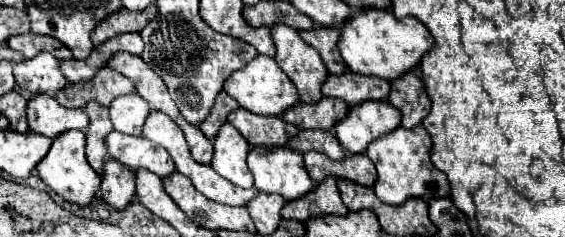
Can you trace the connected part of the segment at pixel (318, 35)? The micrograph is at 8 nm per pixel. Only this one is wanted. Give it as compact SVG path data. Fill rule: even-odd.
M319 27L319 29L311 29L311 31L299 31L301 39L311 45L313 49L317 49L317 53L321 55L321 59L325 61L329 73L339 75L345 73L347 67L343 65L337 41L339 41L339 29L333 27Z

